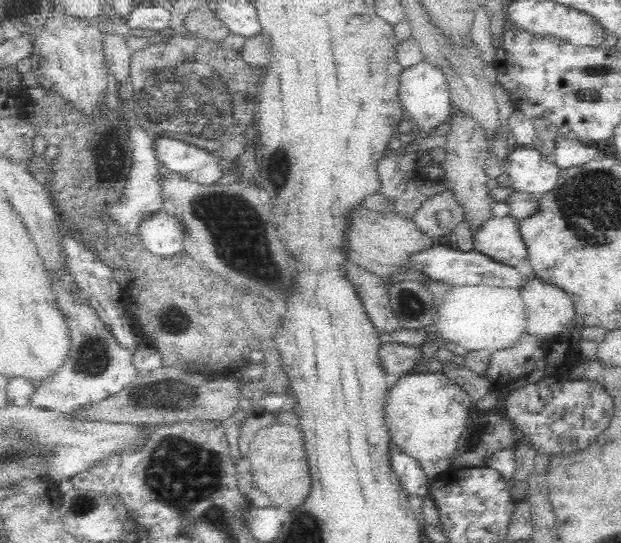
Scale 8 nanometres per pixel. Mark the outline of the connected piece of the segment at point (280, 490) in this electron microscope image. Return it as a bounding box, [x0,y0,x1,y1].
[245,423,311,510]

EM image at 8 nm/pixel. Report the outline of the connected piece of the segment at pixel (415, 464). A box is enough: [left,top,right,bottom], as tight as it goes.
[390,444,432,496]

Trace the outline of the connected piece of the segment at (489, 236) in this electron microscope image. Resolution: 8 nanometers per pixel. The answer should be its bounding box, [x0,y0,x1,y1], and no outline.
[470,211,528,267]

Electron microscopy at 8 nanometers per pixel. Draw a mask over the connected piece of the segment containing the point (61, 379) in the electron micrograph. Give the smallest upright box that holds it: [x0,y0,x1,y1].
[31,278,140,414]

